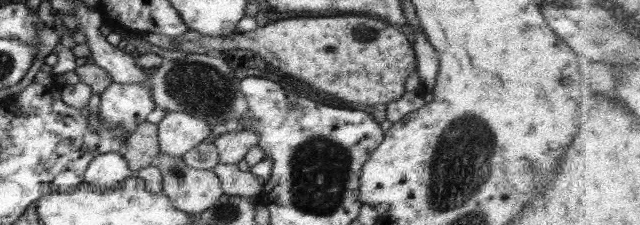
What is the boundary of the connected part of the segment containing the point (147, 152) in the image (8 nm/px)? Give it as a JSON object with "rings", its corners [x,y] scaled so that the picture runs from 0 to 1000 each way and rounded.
{"rings":[[[230,533],[216,551],[216,569],[200,604],[191,671],[205,760],[214,778],[219,751],[231,742],[238,707],[250,676],[247,564]]]}

